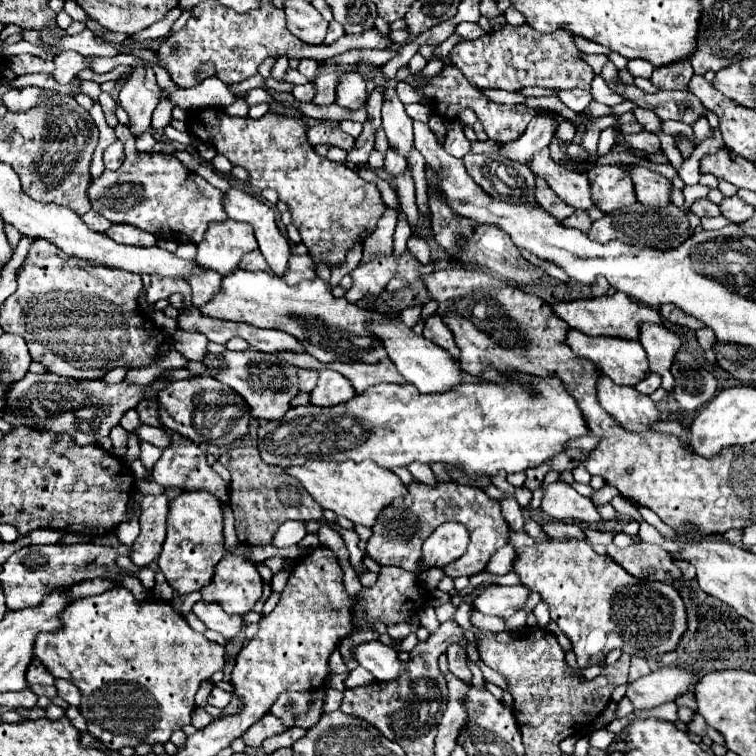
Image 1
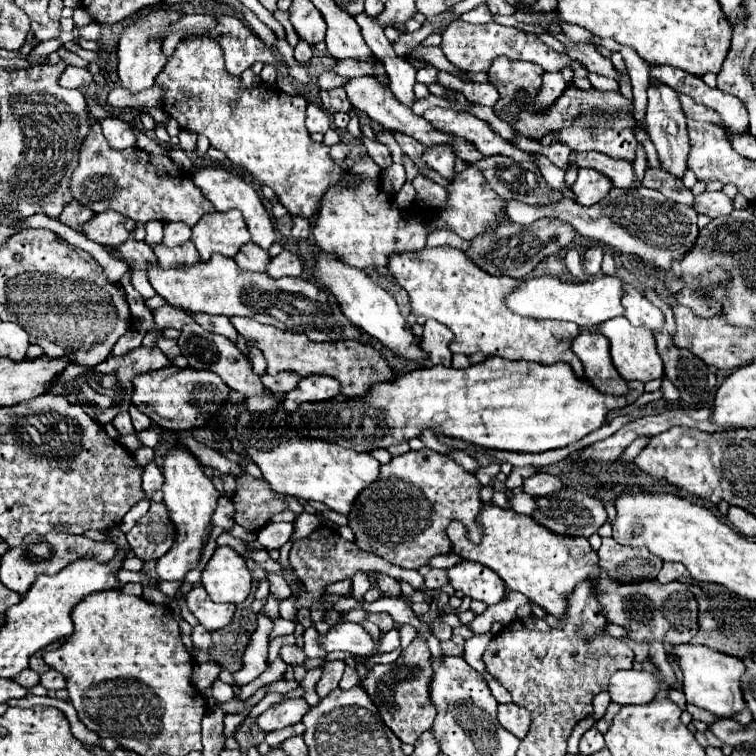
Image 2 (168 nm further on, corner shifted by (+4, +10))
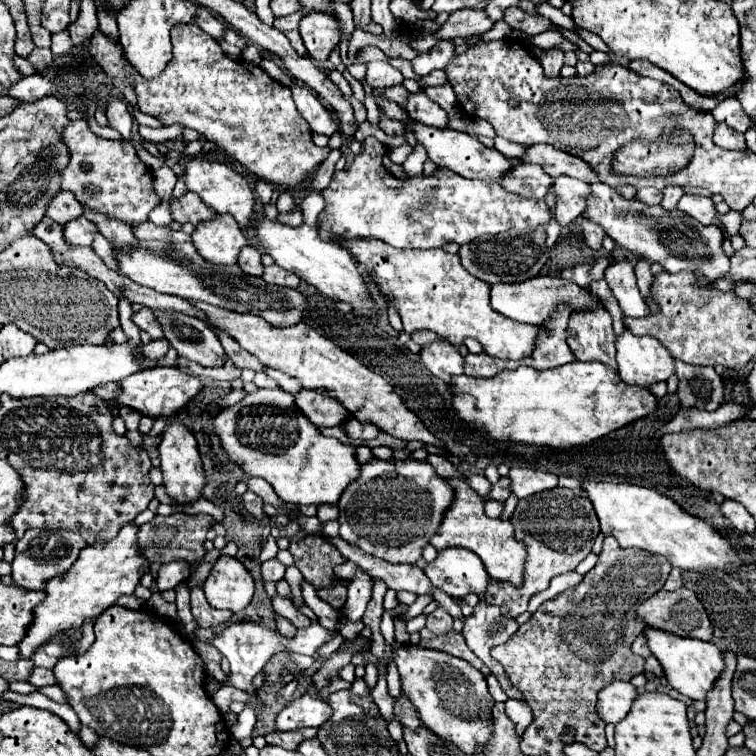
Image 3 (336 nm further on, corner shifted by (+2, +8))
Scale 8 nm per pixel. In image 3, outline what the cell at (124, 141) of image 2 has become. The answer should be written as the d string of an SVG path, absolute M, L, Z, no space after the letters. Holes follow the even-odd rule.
M112 101L106 109L106 117L108 117L108 127L116 129L124 141L132 139L132 115L126 103Z

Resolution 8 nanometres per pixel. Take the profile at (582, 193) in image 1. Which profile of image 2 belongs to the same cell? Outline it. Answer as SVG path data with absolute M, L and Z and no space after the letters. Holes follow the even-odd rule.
M432 107L424 111L422 115L426 121L430 121L436 129L444 133L454 133L458 137L464 137L476 145L478 151L484 155L506 155L512 157L514 161L532 161L530 153L524 153L498 137L486 121L476 119L468 113L458 113L452 109L442 109L442 107Z

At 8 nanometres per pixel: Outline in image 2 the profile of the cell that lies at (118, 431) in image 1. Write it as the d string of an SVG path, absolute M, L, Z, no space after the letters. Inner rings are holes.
M118 413L112 423L114 423L114 427L118 429L120 435L134 433L134 427L132 427L132 421L130 421L130 415L128 415L128 413Z

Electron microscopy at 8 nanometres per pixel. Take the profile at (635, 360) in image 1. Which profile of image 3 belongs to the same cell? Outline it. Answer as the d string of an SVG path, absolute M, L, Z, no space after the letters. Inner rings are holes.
M624 329L622 335L616 337L616 361L618 361L618 375L624 383L636 387L650 387L658 381L666 381L674 375L674 359L672 355L660 345L654 337L636 337L630 329Z

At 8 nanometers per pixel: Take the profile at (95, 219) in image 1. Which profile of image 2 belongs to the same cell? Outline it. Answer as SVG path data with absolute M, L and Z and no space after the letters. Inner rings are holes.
M70 201L70 205L66 205L66 209L58 215L58 221L76 229L76 231L80 231L80 227L92 217L94 217L94 213L90 209L82 207L78 201Z

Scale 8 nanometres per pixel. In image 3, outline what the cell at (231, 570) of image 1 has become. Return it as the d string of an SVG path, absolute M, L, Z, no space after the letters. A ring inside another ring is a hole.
M220 555L204 581L204 593L212 607L240 613L252 601L254 581L236 557Z

